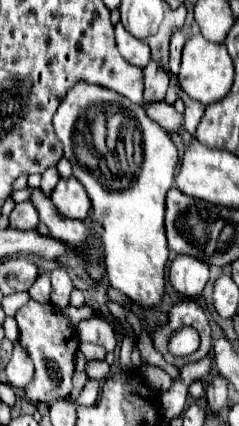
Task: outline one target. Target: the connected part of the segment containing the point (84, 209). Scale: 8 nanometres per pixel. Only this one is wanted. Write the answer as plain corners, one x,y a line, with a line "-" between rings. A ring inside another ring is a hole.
74,176
60,178
56,188
52,190
50,198
52,198
54,206
58,208
58,212
66,218
84,220
90,212
90,198

